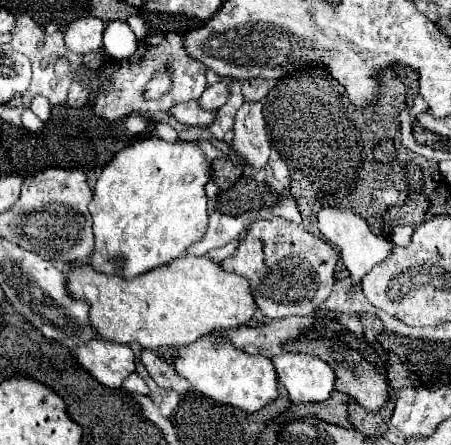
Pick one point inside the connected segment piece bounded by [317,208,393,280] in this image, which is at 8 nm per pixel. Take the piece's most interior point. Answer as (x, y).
(360, 249)

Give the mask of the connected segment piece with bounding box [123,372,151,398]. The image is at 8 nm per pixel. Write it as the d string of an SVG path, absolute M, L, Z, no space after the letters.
M133 372L127 380L125 380L125 384L123 384L123 388L127 390L127 392L139 392L139 394L143 394L143 396L147 396L147 398L151 398L151 392L147 390L147 384L145 384L145 380L137 374L137 372Z

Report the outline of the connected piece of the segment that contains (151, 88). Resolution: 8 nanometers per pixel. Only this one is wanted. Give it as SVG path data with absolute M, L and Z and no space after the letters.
M165 74L155 76L155 78L149 82L149 86L147 86L147 96L151 96L151 98L163 96L163 94L169 90L169 84L171 84L171 80L165 78Z

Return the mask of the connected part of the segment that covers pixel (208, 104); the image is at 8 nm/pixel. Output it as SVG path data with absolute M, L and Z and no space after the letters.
M223 78L221 82L209 86L203 96L199 98L199 104L207 110L219 110L227 100L229 100L229 82L227 78Z

